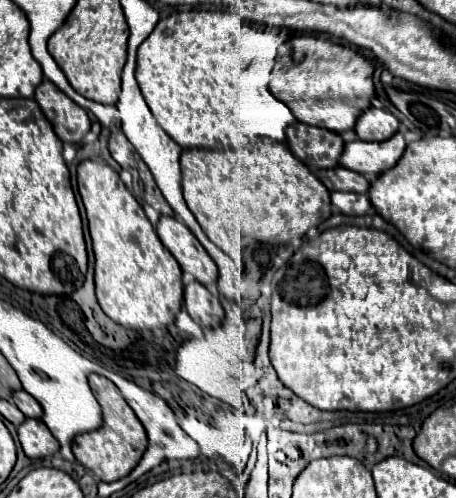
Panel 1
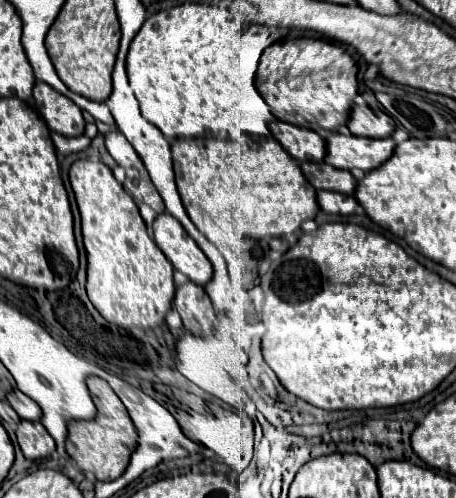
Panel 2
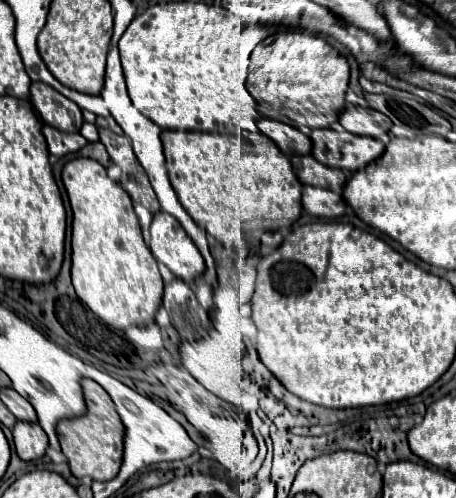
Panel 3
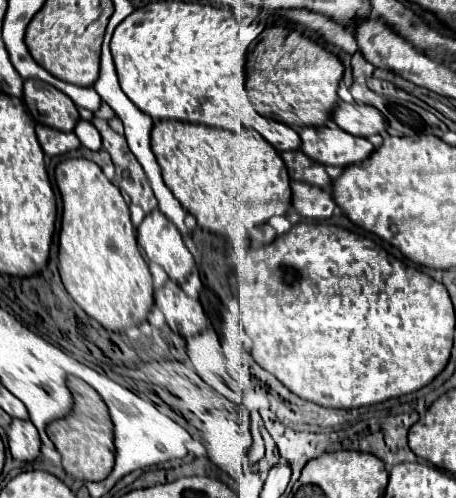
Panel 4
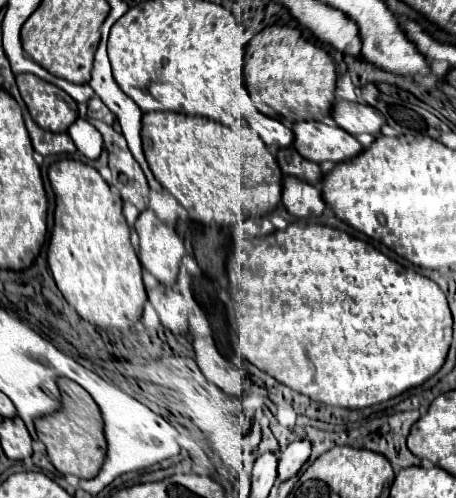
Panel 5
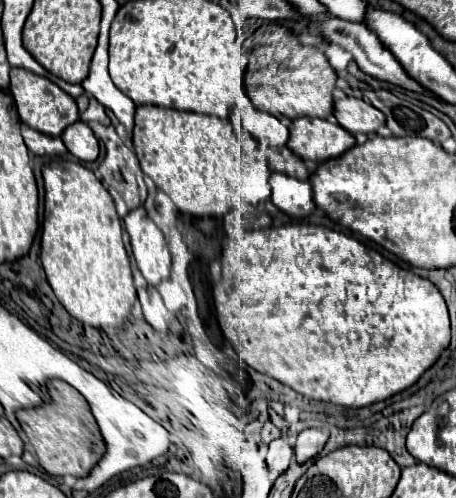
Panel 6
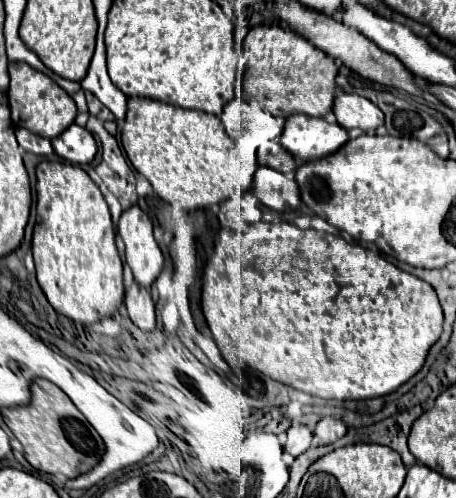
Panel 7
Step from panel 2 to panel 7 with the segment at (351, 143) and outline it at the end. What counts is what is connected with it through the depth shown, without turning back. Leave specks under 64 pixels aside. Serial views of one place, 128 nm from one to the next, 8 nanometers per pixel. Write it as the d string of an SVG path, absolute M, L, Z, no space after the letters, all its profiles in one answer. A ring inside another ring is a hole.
M306 114L288 116L282 132L284 150L306 162L336 152L336 148L342 148L348 140L348 132L338 124L330 124L324 118L312 118Z

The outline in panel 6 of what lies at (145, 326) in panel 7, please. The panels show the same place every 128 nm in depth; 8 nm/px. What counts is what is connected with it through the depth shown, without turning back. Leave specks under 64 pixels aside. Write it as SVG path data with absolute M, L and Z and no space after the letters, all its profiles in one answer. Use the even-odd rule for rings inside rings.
M142 284L138 288L138 300L142 304L142 312L144 312L146 322L150 322L158 332L168 332L170 324L176 322L174 312L170 312L164 306L164 300L162 300L160 292L154 286Z

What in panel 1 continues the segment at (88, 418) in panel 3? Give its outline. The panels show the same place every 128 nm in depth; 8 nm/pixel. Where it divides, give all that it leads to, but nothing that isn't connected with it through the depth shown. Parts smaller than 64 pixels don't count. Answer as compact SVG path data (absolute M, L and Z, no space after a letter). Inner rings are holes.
M90 374L88 382L90 382L90 388L92 388L96 400L102 406L104 424L94 432L78 434L72 442L72 452L74 452L76 460L82 466L86 466L88 470L92 470L98 480L114 482L114 480L128 476L136 468L136 464L140 462L144 450L148 448L146 430L144 430L142 422L138 420L138 416L134 414L134 410L124 400L124 396L120 394L116 384L112 384L108 378L104 378L100 374Z

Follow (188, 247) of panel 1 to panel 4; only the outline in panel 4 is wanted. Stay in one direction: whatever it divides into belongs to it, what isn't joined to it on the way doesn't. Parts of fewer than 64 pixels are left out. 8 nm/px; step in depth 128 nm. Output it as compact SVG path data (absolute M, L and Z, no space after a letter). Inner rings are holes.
M160 210L150 212L140 224L138 244L144 248L146 258L160 264L178 284L184 284L196 270L196 260L186 248L182 234L166 216L160 216Z

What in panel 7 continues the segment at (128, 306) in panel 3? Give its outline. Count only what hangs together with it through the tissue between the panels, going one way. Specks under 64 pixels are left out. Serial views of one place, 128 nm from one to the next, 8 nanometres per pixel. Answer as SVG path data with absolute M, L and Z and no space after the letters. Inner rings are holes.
M40 162L36 168L36 190L38 190L38 220L34 226L32 254L36 262L38 284L44 290L48 302L56 312L68 316L70 320L90 326L104 316L114 316L124 302L124 264L116 248L116 232L110 218L110 208L94 184L94 180L78 166L66 162Z

